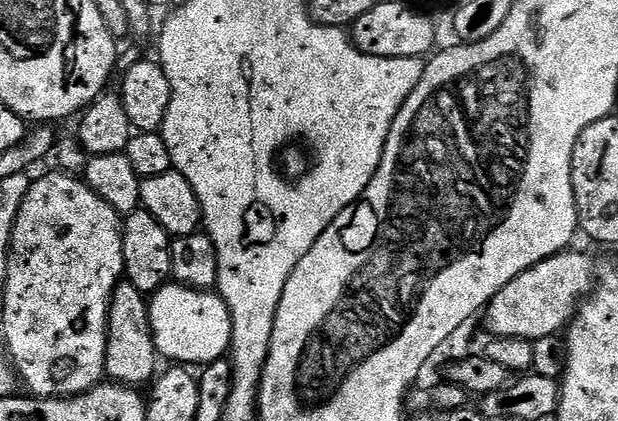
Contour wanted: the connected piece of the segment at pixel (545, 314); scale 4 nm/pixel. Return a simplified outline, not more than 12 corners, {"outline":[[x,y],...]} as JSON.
{"outline":[[555,253],[497,291],[492,338],[562,334],[597,281]]}

